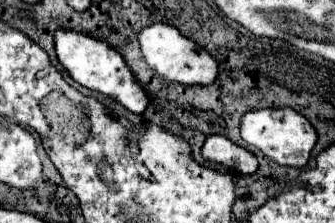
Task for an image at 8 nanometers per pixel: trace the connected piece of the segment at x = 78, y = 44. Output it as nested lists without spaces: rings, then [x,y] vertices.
[[[59,29],[55,33],[55,53],[59,63],[63,65],[63,69],[71,75],[71,79],[75,79],[79,85],[93,89],[105,97],[111,97],[115,101],[119,101],[125,109],[141,115],[149,103],[145,91],[141,89],[141,85],[131,77],[123,57],[111,49],[109,45],[105,45],[103,41],[95,41],[93,37],[87,37],[83,33],[71,33],[71,31],[63,31]]]

